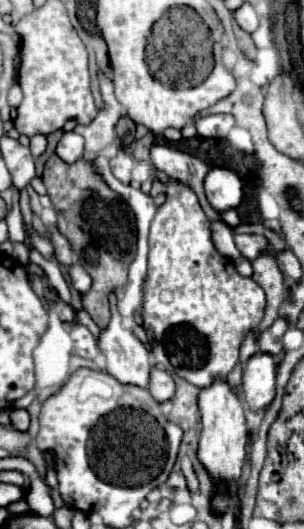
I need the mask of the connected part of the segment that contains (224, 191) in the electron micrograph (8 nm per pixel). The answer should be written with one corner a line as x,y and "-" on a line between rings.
212,168
204,180
204,190
210,206
220,214
238,208
242,202
242,180
236,172
226,168

